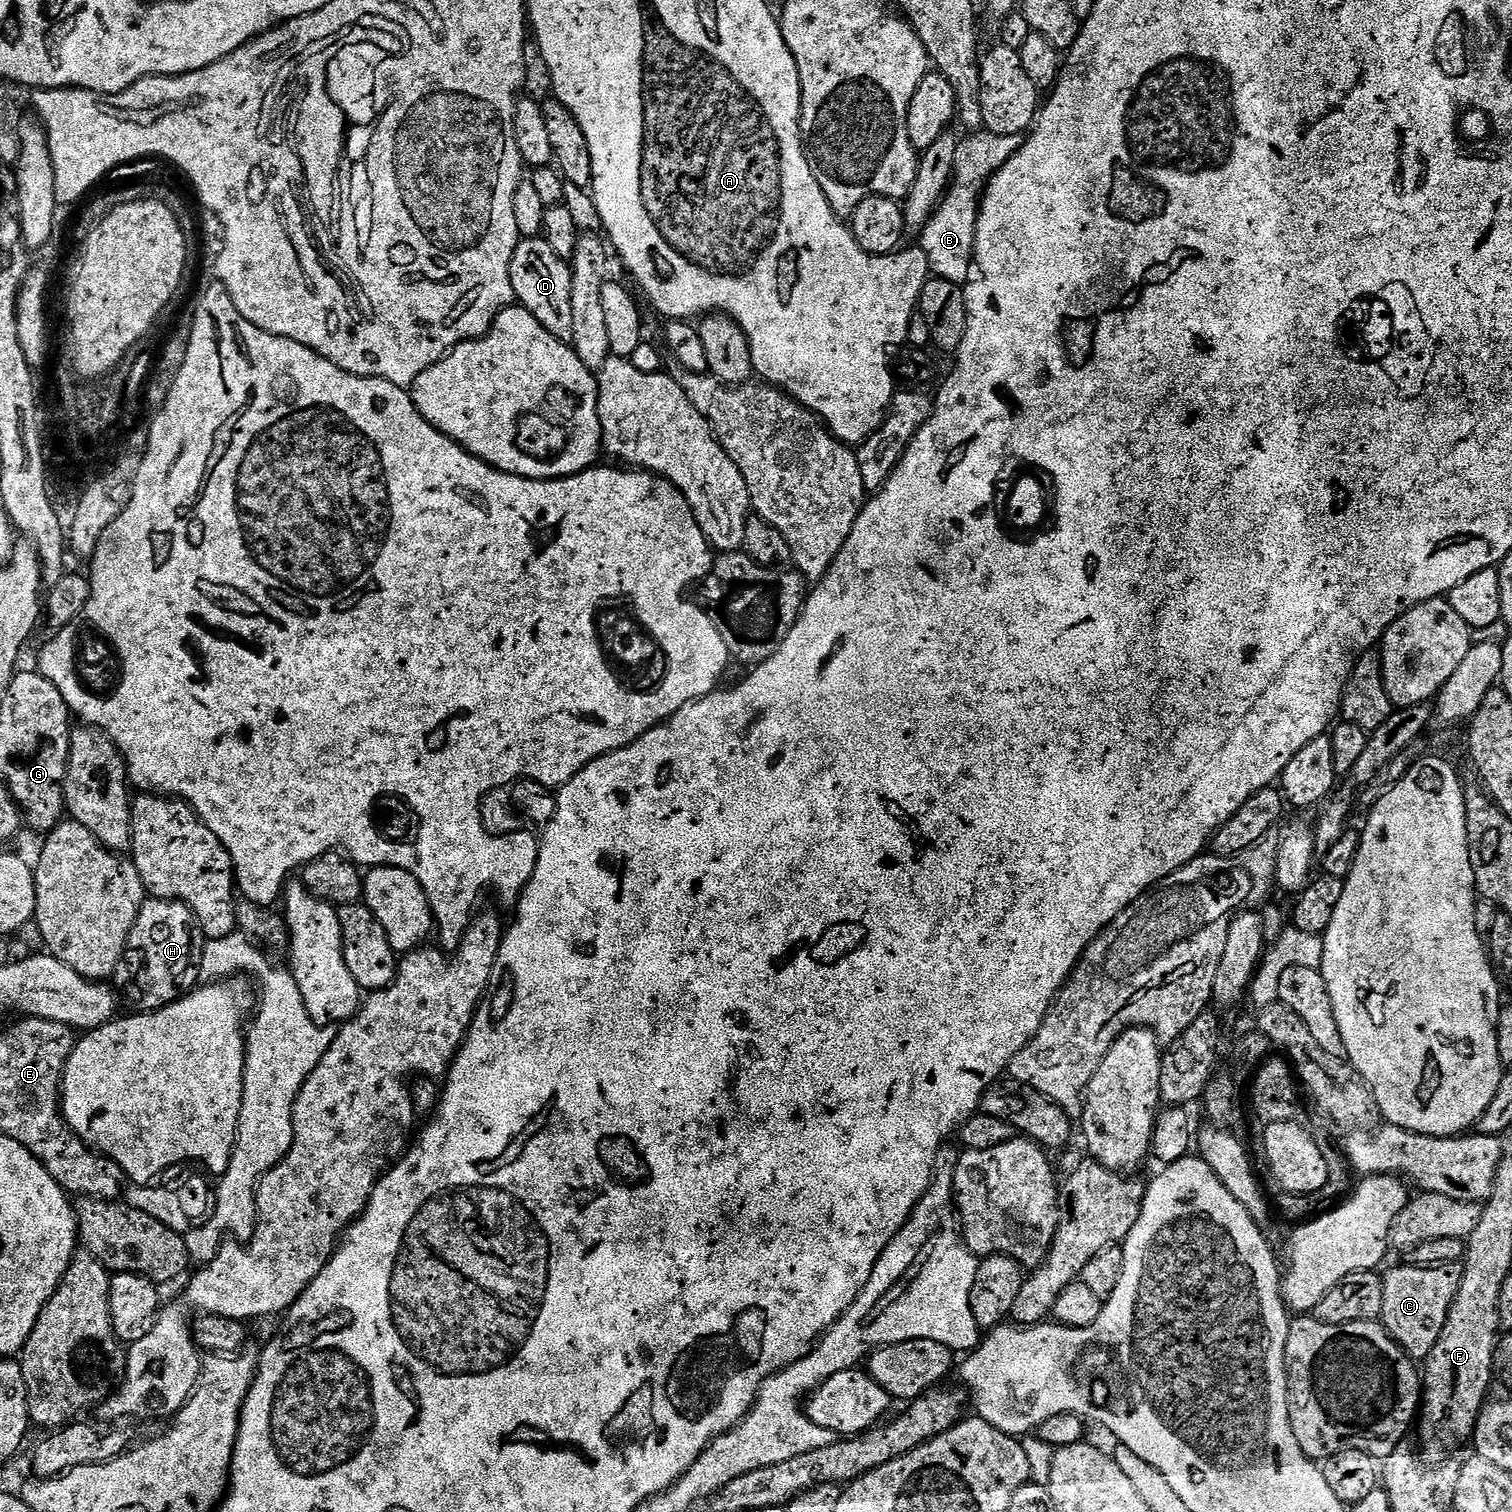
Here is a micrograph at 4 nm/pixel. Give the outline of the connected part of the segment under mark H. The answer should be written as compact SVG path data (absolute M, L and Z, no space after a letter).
M145 899L114 975L119 995L125 996L137 1013L157 1012L179 1000L197 987L205 943L196 916L182 901Z

